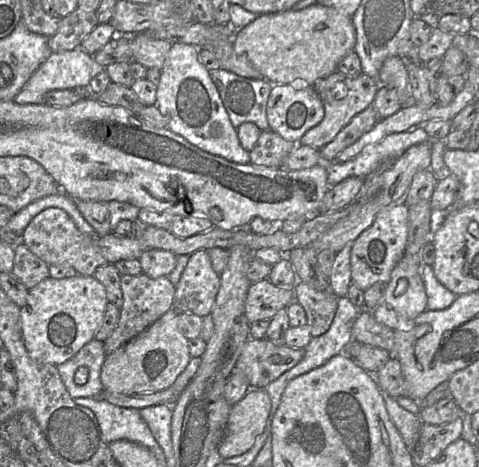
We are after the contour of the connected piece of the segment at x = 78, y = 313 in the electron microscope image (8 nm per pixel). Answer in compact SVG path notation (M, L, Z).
M77 274L62 279L49 276L29 289L20 317L22 338L30 357L52 365L73 357L94 338L103 322L107 303L105 287L93 275Z

